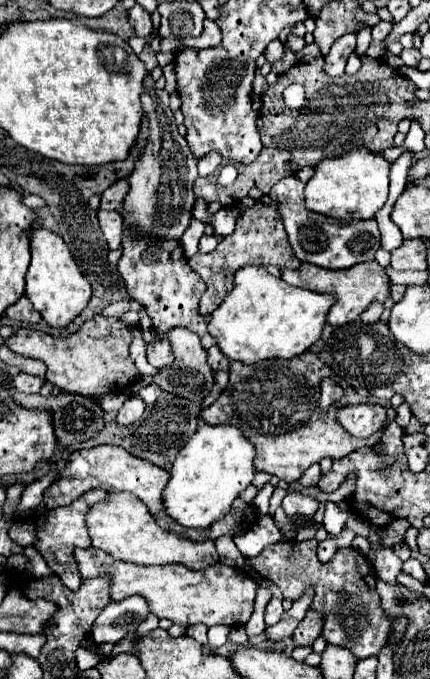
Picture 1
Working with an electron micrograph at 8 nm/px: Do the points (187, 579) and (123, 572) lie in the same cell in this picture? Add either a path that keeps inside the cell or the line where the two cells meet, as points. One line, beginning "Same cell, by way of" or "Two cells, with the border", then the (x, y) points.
Same cell, by way of (153, 574)

